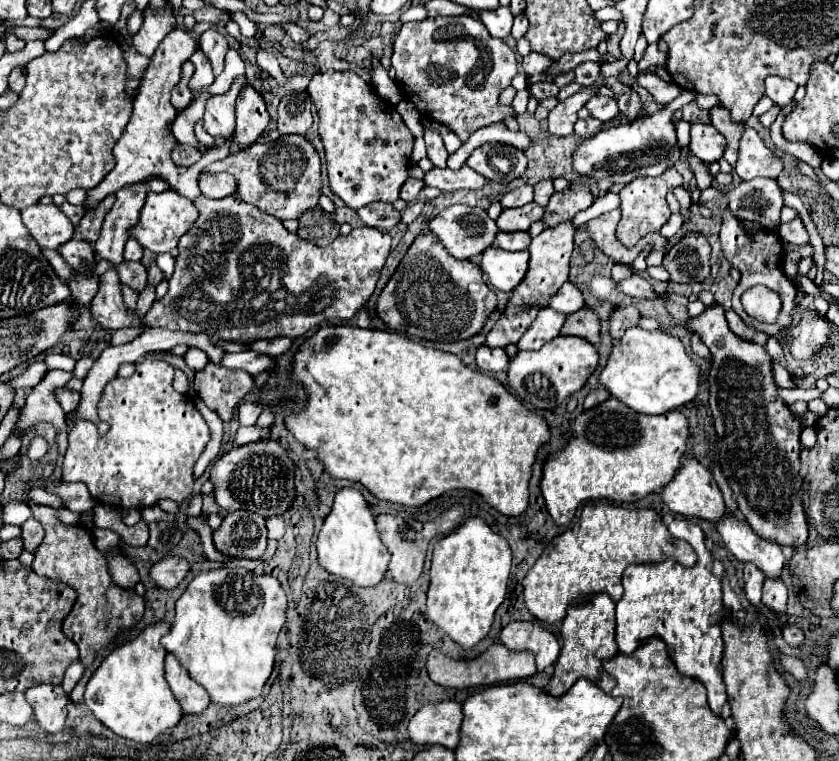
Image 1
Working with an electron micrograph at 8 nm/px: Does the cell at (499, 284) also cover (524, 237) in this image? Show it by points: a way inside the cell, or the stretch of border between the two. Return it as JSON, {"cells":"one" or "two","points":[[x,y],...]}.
{"cells":"two","points":[[495,245],[495,247],[501,248],[505,251],[512,251],[513,253],[529,250]]}

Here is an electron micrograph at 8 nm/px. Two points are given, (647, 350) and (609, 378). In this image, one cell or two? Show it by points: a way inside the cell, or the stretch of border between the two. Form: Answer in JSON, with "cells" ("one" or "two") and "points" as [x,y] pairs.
{"cells":"one","points":[[618,379]]}

